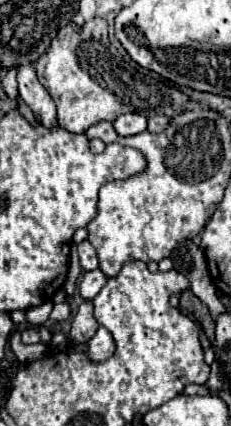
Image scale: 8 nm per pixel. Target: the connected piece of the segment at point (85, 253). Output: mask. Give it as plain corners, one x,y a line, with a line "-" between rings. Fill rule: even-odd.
81,241
79,243
79,259
81,259
81,267
85,271
91,271
91,269
99,267
97,253
95,253
95,249
93,249
93,245
89,241

